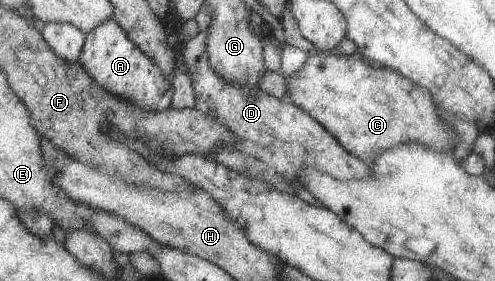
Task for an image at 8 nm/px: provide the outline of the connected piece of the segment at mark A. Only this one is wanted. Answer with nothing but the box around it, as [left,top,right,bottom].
[80,19,173,112]

